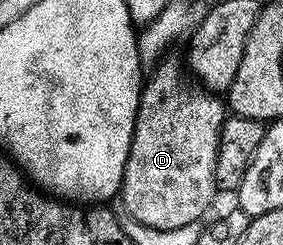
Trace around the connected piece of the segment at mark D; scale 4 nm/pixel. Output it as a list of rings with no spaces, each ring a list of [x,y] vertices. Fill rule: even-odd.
[[[167,55],[150,71],[142,86],[136,111],[135,133],[123,168],[121,198],[126,216],[154,229],[172,229],[198,222],[217,194],[215,164],[219,132],[225,120],[225,105],[215,93],[203,88],[185,72],[185,65]]]

